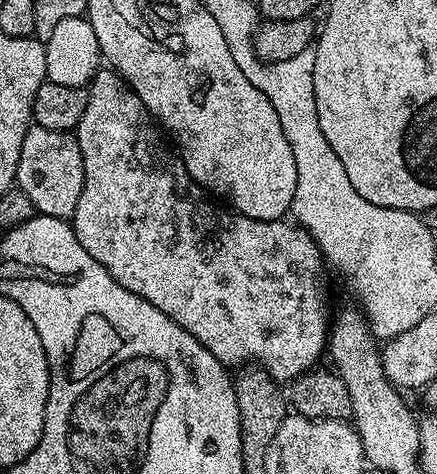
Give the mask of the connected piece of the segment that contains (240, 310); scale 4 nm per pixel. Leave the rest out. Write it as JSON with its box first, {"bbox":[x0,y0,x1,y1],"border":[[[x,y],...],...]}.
{"bbox":[71,69,331,384],"border":[[[99,69],[89,82],[87,89],[89,91],[87,112],[83,112],[83,120],[79,120],[75,131],[79,152],[83,152],[83,172],[85,173],[83,192],[79,192],[79,204],[75,204],[75,212],[71,219],[71,225],[79,244],[83,244],[83,248],[91,252],[94,260],[103,264],[103,268],[111,272],[115,281],[123,288],[127,288],[127,292],[135,292],[135,296],[147,300],[147,304],[155,304],[159,312],[167,312],[167,316],[171,316],[171,320],[175,320],[179,328],[191,332],[191,336],[195,336],[195,340],[199,340],[199,344],[203,344],[203,348],[207,348],[207,352],[211,352],[211,356],[215,356],[215,360],[219,360],[226,368],[240,368],[246,364],[256,364],[267,371],[278,384],[289,384],[300,374],[308,374],[320,363],[317,361],[326,353],[331,325],[331,314],[325,311],[325,290],[321,287],[321,273],[324,272],[326,263],[323,261],[323,255],[321,249],[317,247],[316,240],[309,235],[308,230],[292,221],[255,220],[238,214],[232,209],[222,208],[216,201],[206,197],[201,187],[187,172],[185,165],[181,163],[180,157],[167,145],[162,131],[158,129],[154,118],[147,112],[143,100],[139,100],[136,92],[129,89],[129,85],[121,79],[121,75],[116,70]]]}

